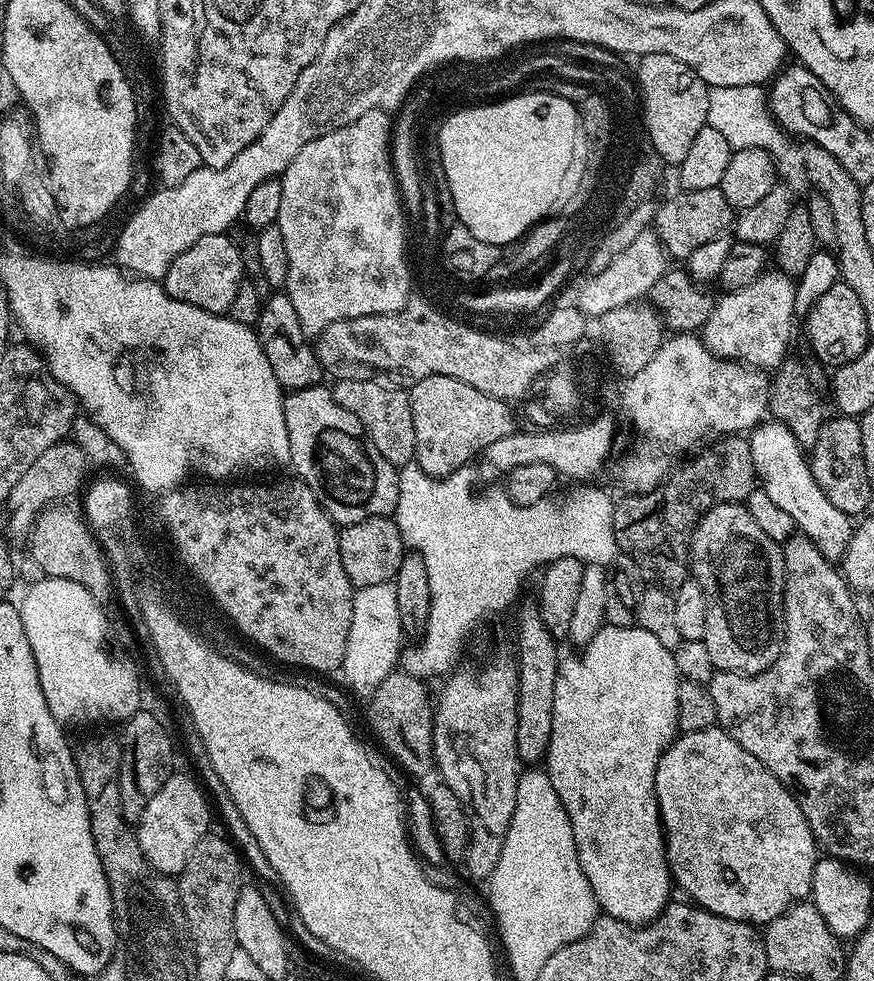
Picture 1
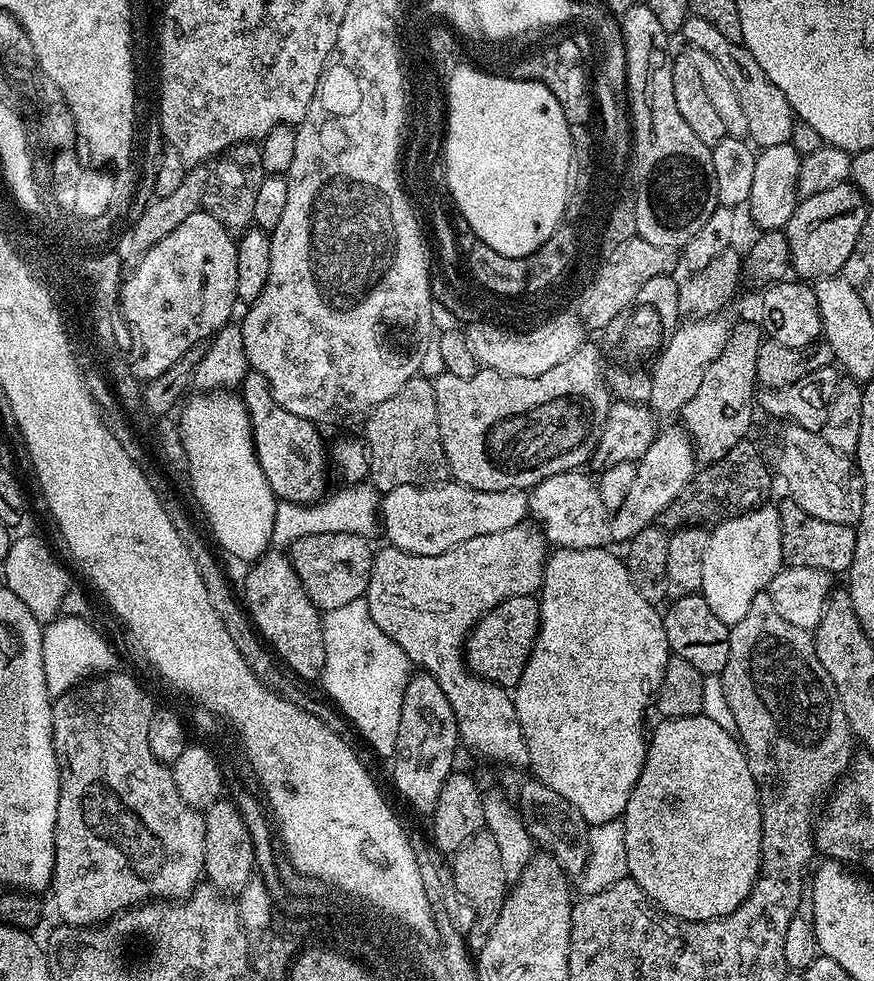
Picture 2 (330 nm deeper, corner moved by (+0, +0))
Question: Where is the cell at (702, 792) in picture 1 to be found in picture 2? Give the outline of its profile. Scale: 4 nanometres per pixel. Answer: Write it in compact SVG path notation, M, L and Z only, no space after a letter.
M703 714L698 716L687 716L686 718L678 718L673 720L671 718L664 718L659 721L661 724L657 726L656 733L651 733L650 739L646 744L646 751L644 753L644 769L638 778L638 782L634 786L634 790L630 794L630 802L626 802L626 810L622 817L624 821L624 845L626 846L626 862L628 863L628 876L634 882L638 882L638 886L643 890L648 899L660 909L661 912L669 916L677 916L680 920L718 920L725 916L729 916L734 910L738 910L738 906L750 894L750 890L754 886L756 876L760 872L760 847L762 846L762 814L760 813L760 792L756 788L754 778L750 774L750 766L748 765L748 758L744 754L743 748L740 746L740 741L735 735L726 730L722 730L722 726L718 726L718 722L710 722L710 718Z

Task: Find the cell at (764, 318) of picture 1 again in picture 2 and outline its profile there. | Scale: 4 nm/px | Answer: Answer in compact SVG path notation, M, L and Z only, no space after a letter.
M676 426L676 428L661 427L656 433L654 442L650 442L650 450L646 450L644 457L636 464L634 486L630 486L630 494L620 508L611 512L602 502L593 477L583 476L583 471L573 470L554 474L550 478L538 482L536 487L527 493L528 511L531 519L544 533L545 541L556 548L602 548L612 546L612 543L623 545L632 540L634 534L649 527L655 521L652 520L655 516L656 519L663 517L664 511L680 497L682 490L692 481L692 477L696 475L697 471L696 449L692 446L691 436L680 426Z

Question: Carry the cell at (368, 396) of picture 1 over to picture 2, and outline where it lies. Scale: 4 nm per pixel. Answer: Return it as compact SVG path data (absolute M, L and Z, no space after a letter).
M424 374L412 376L394 398L386 398L386 402L373 408L363 421L363 428L362 440L368 454L367 479L377 493L383 494L407 484L431 486L449 475L438 434L434 386Z

